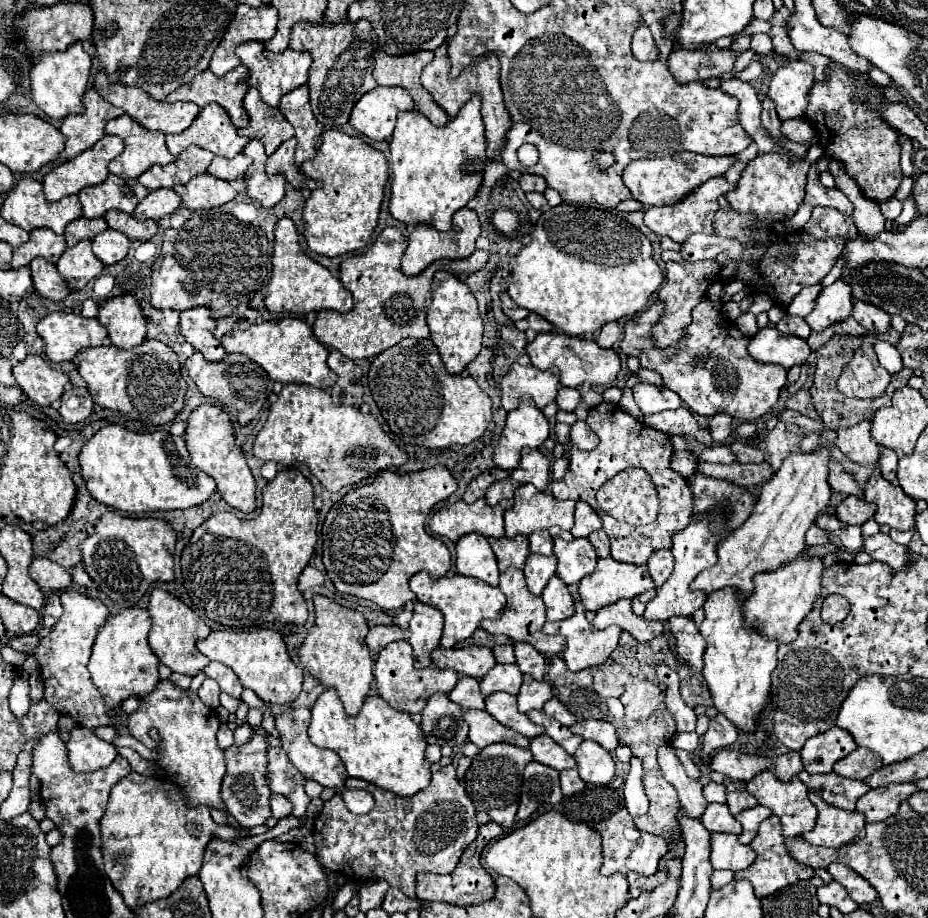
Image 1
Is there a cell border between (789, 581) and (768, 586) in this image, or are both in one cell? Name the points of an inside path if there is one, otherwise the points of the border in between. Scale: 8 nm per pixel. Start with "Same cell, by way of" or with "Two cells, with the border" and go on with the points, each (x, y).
Same cell, by way of (782, 590)

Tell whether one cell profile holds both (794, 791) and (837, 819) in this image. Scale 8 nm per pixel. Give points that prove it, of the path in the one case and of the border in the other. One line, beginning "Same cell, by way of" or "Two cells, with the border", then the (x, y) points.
Two cells, with the border (802, 837), (802, 834), (811, 832), (816, 827), (818, 817), (818, 809), (810, 802), (809, 791)

